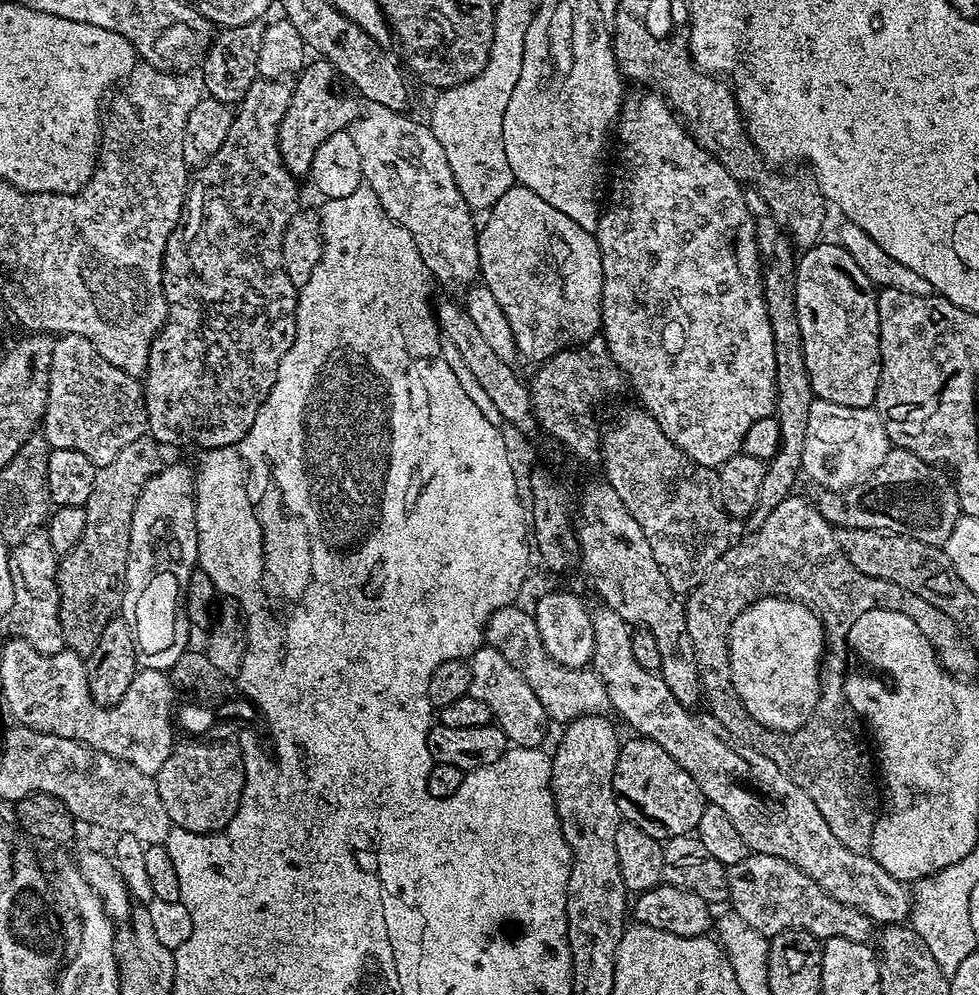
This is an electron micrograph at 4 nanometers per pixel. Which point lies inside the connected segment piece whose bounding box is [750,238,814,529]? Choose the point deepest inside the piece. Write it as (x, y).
(794, 397)

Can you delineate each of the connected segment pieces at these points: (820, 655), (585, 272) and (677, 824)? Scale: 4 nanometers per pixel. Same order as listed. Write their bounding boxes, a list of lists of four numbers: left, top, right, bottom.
[[730,596,826,732],[476,186,604,362],[612,735,706,842]]

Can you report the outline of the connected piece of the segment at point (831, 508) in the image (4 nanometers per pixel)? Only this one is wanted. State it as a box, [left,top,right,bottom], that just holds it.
[818,447,962,546]

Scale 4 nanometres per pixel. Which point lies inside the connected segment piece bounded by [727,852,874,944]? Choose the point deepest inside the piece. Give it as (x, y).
(770, 894)

